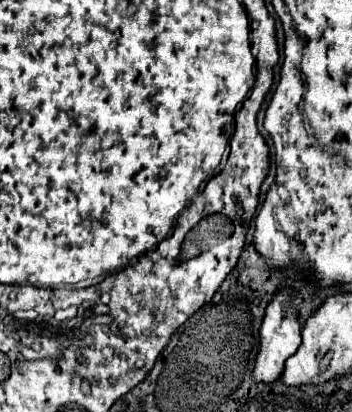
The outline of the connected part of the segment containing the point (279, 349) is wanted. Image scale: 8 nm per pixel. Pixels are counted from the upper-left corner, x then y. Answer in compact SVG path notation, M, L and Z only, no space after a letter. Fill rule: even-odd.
M282 290L276 294L274 302L266 308L266 318L260 328L260 348L258 348L256 364L254 364L254 372L252 372L254 382L262 382L262 384L276 382L284 372L286 358L290 358L298 350L300 342L302 342L302 338L300 338L300 324L296 320L296 308L294 308L294 304L290 304L290 292Z

